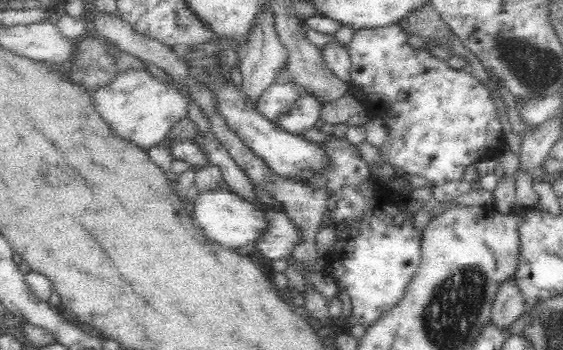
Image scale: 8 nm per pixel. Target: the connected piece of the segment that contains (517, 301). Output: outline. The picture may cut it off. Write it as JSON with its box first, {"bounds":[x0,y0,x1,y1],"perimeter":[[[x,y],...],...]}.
{"bounds":[491,277,527,331],"perimeter":[[[515,277],[506,279],[498,286],[496,298],[492,302],[491,322],[500,331],[506,331],[514,320],[518,320],[526,312],[527,306]]]}

